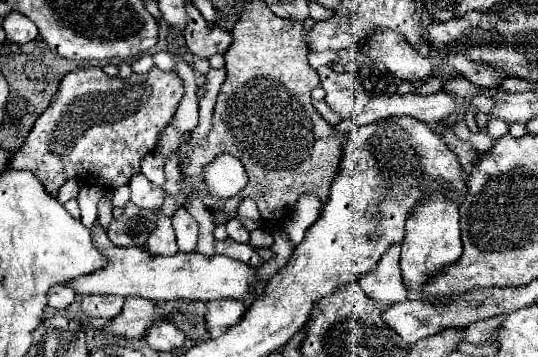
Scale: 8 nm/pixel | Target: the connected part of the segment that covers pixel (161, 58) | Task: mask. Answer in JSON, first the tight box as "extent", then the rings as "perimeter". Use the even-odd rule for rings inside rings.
{"extent":[153,52,175,72],"perimeter":[[[157,52],[157,54],[153,54],[153,60],[155,60],[155,66],[161,68],[163,72],[173,72],[175,70],[175,60],[169,52]]]}

